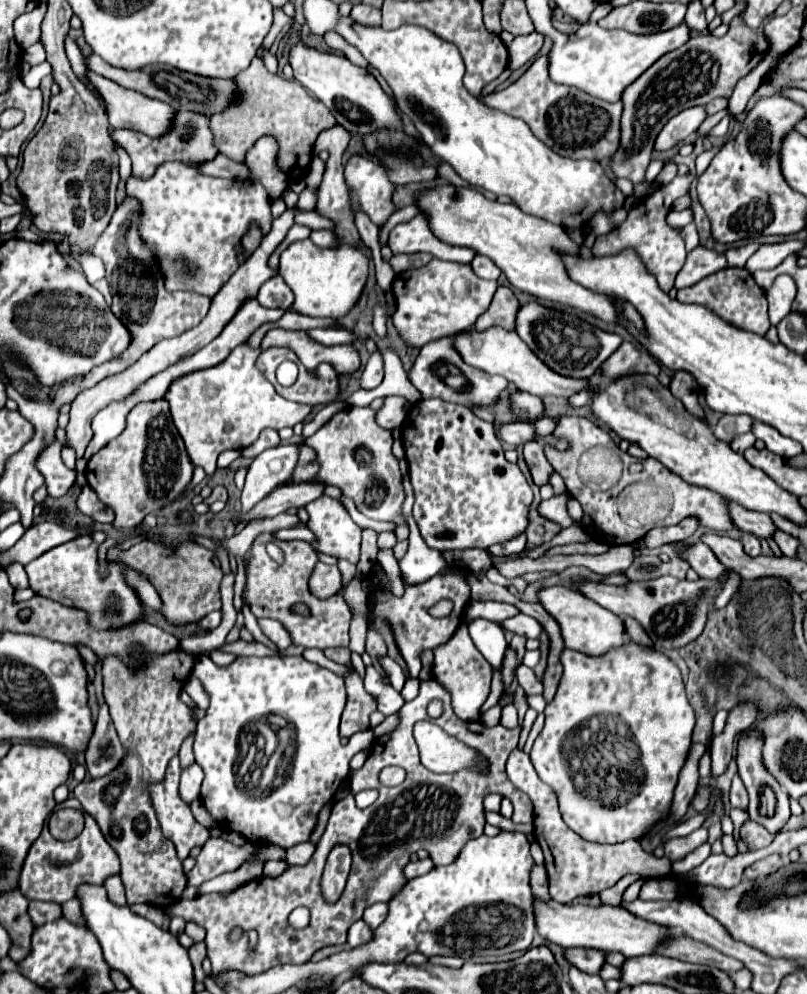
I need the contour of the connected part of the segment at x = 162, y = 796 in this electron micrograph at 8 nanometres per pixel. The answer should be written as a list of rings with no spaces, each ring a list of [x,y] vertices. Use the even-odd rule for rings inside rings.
[[[174,756],[174,758],[170,760],[168,768],[166,768],[164,780],[158,782],[158,784],[152,784],[152,786],[148,788],[148,792],[150,792],[150,800],[152,800],[152,806],[154,806],[156,818],[158,818],[160,826],[162,826],[164,836],[174,842],[176,852],[178,852],[178,858],[184,860],[184,858],[190,854],[190,850],[192,850],[194,846],[204,844],[204,842],[210,838],[210,834],[208,834],[208,830],[206,830],[204,826],[200,826],[200,824],[194,820],[194,816],[192,816],[192,812],[190,812],[190,806],[180,798],[180,794],[178,794],[178,778],[180,778],[180,760],[178,760],[178,756]]]

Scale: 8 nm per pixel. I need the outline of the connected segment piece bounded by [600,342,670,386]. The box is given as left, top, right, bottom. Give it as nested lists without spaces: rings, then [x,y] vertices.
[[[622,342],[620,348],[600,368],[604,370],[604,376],[608,376],[608,378],[616,378],[618,374],[648,372],[648,374],[654,374],[664,386],[670,384],[670,378],[664,374],[664,370],[658,366],[658,362],[644,350],[638,350],[632,342]]]

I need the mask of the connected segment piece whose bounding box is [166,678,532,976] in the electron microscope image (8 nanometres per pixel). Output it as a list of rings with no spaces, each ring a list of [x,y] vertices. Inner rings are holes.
[[[432,678],[432,680],[428,680],[428,682],[420,682],[420,694],[412,700],[412,702],[406,702],[400,710],[398,710],[398,714],[400,714],[400,722],[398,722],[398,726],[390,732],[390,734],[386,734],[386,736],[380,736],[380,738],[376,738],[374,740],[374,744],[372,744],[372,748],[370,748],[370,754],[368,754],[368,760],[364,762],[364,766],[360,768],[360,770],[350,770],[350,774],[348,774],[348,786],[350,786],[350,794],[346,796],[346,798],[342,798],[342,800],[338,800],[336,804],[334,804],[334,808],[332,808],[332,814],[330,814],[330,820],[328,820],[328,826],[326,826],[326,830],[324,830],[324,834],[322,834],[322,838],[320,838],[320,842],[318,842],[318,846],[316,846],[316,852],[314,852],[314,856],[312,856],[312,860],[306,864],[306,866],[290,866],[290,870],[288,872],[284,872],[282,876],[278,876],[278,878],[258,878],[258,880],[252,880],[252,882],[248,882],[248,884],[244,884],[244,886],[240,886],[240,888],[236,888],[234,892],[230,892],[228,896],[222,896],[222,894],[206,894],[206,896],[198,896],[198,898],[194,898],[194,900],[180,900],[178,904],[172,904],[170,908],[166,908],[166,914],[168,916],[182,916],[186,922],[196,922],[196,924],[200,924],[200,926],[204,926],[206,928],[206,938],[204,938],[204,942],[206,942],[206,948],[208,948],[208,958],[210,958],[210,962],[212,962],[212,974],[214,976],[218,976],[218,974],[222,974],[222,972],[230,972],[230,970],[238,970],[238,972],[242,972],[242,974],[248,974],[248,976],[256,976],[256,974],[260,974],[260,972],[266,972],[266,970],[270,970],[270,968],[274,968],[276,964],[304,964],[304,962],[308,962],[310,958],[312,958],[312,954],[316,952],[316,950],[320,950],[320,948],[324,948],[324,946],[332,946],[332,944],[346,944],[346,934],[348,934],[348,928],[362,916],[362,912],[370,906],[370,904],[374,904],[374,902],[390,902],[392,898],[394,898],[394,894],[398,894],[400,890],[402,890],[402,886],[406,884],[406,878],[402,876],[402,868],[408,864],[408,860],[410,860],[410,854],[412,852],[418,852],[420,848],[426,848],[428,852],[430,852],[430,858],[434,860],[434,864],[450,864],[450,862],[454,862],[456,858],[458,858],[458,854],[460,854],[460,850],[464,848],[464,844],[468,842],[468,840],[472,840],[472,838],[478,838],[478,836],[482,836],[482,832],[484,832],[484,824],[486,824],[486,820],[484,820],[484,806],[482,806],[482,800],[484,800],[484,796],[486,794],[490,794],[490,792],[498,792],[500,796],[504,796],[504,798],[510,798],[510,802],[514,804],[514,822],[516,824],[528,824],[528,822],[532,822],[532,802],[530,802],[530,798],[526,798],[526,794],[522,794],[522,790],[518,790],[514,784],[510,784],[510,780],[508,780],[508,776],[506,776],[506,760],[508,760],[508,754],[514,750],[514,746],[518,746],[518,736],[520,736],[520,728],[514,728],[514,730],[508,730],[508,728],[504,728],[504,726],[494,726],[494,728],[488,728],[488,726],[484,726],[482,722],[460,722],[460,718],[454,718],[454,710],[452,710],[452,706],[450,706],[450,694],[448,694],[448,690],[436,680],[436,678]],[[432,698],[440,698],[442,702],[444,702],[444,714],[440,716],[440,718],[436,718],[436,720],[432,720],[432,718],[428,718],[428,714],[426,714],[426,706],[428,706],[428,702],[432,700]],[[418,720],[432,720],[432,722],[438,722],[438,726],[442,726],[442,730],[446,730],[450,736],[454,736],[454,738],[458,738],[460,742],[464,742],[466,746],[470,746],[470,748],[474,748],[474,750],[478,750],[478,754],[488,762],[488,770],[486,772],[482,772],[480,768],[464,768],[464,770],[458,770],[458,772],[454,772],[454,774],[436,774],[436,772],[430,772],[430,770],[426,770],[424,766],[422,766],[422,762],[420,762],[420,756],[418,756],[418,746],[416,746],[416,742],[414,742],[414,736],[412,736],[412,726],[418,722]],[[382,766],[402,766],[404,770],[406,770],[406,780],[400,784],[400,786],[396,786],[396,788],[388,788],[388,786],[382,786],[380,784],[380,780],[378,780],[378,774],[380,774],[380,770],[382,770]],[[366,788],[376,788],[378,792],[380,792],[380,796],[378,796],[378,800],[370,806],[370,808],[366,808],[366,810],[360,810],[356,804],[354,804],[354,796],[360,792],[360,790],[366,790]],[[336,844],[346,844],[350,850],[352,850],[352,870],[350,870],[350,876],[348,876],[348,884],[346,884],[346,888],[344,888],[344,892],[342,892],[342,896],[334,902],[334,904],[328,904],[326,900],[324,900],[324,896],[322,896],[322,890],[320,890],[320,880],[322,880],[322,870],[324,870],[324,864],[326,864],[326,858],[328,858],[328,854],[330,854],[330,850],[336,846]],[[298,906],[306,906],[308,910],[310,910],[310,922],[308,922],[308,926],[306,928],[302,928],[302,930],[294,930],[294,928],[290,928],[290,924],[288,924],[288,916],[290,916],[290,912],[294,910],[294,908],[298,908]],[[234,928],[240,928],[242,930],[242,936],[236,940],[236,942],[232,942],[230,940],[230,932],[234,930]],[[250,930],[256,930],[258,932],[258,946],[256,946],[256,950],[248,950],[248,934],[246,932],[250,932]]]

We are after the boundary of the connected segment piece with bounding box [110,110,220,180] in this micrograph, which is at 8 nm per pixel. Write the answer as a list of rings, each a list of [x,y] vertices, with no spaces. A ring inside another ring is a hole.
[[[176,110],[170,130],[158,138],[150,138],[142,132],[132,132],[126,128],[112,128],[110,136],[118,146],[122,146],[128,152],[128,156],[132,160],[132,176],[142,178],[142,180],[154,176],[156,168],[164,162],[182,162],[188,166],[198,166],[198,164],[214,160],[220,154],[218,148],[214,146],[214,138],[212,138],[212,130],[210,130],[210,118],[204,114],[198,114],[198,112]]]

